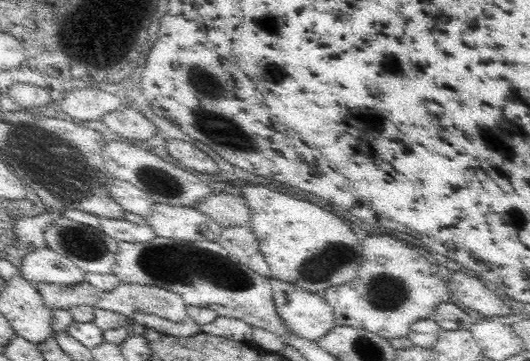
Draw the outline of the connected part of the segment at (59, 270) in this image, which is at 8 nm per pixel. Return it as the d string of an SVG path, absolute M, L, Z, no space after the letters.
M47 246L29 252L21 262L21 274L30 284L56 284L72 288L85 282L86 273Z

